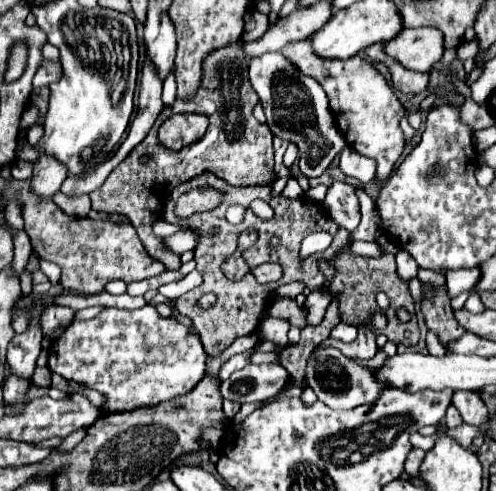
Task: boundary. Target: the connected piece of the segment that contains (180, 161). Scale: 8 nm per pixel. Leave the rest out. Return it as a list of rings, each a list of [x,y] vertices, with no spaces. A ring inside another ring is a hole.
[[[228,45],[226,49],[218,49],[210,53],[204,61],[204,79],[194,97],[194,101],[176,101],[174,107],[166,107],[158,121],[152,125],[148,137],[110,173],[102,189],[90,193],[92,209],[102,213],[118,213],[124,215],[134,229],[138,231],[140,241],[146,245],[146,251],[156,261],[164,263],[166,269],[178,271],[180,269],[180,255],[170,251],[162,237],[152,233],[152,225],[160,219],[162,203],[170,197],[174,187],[184,181],[190,181],[202,173],[214,173],[216,177],[224,179],[228,185],[234,187],[248,187],[248,185],[272,185],[274,175],[274,149],[272,149],[272,133],[268,125],[260,125],[252,109],[258,103],[258,95],[254,93],[250,79],[248,79],[248,61],[236,59],[236,45]],[[176,113],[202,113],[210,119],[206,135],[192,145],[182,147],[180,151],[166,149],[158,141],[160,125]],[[140,157],[148,157],[148,163],[142,163]]]

